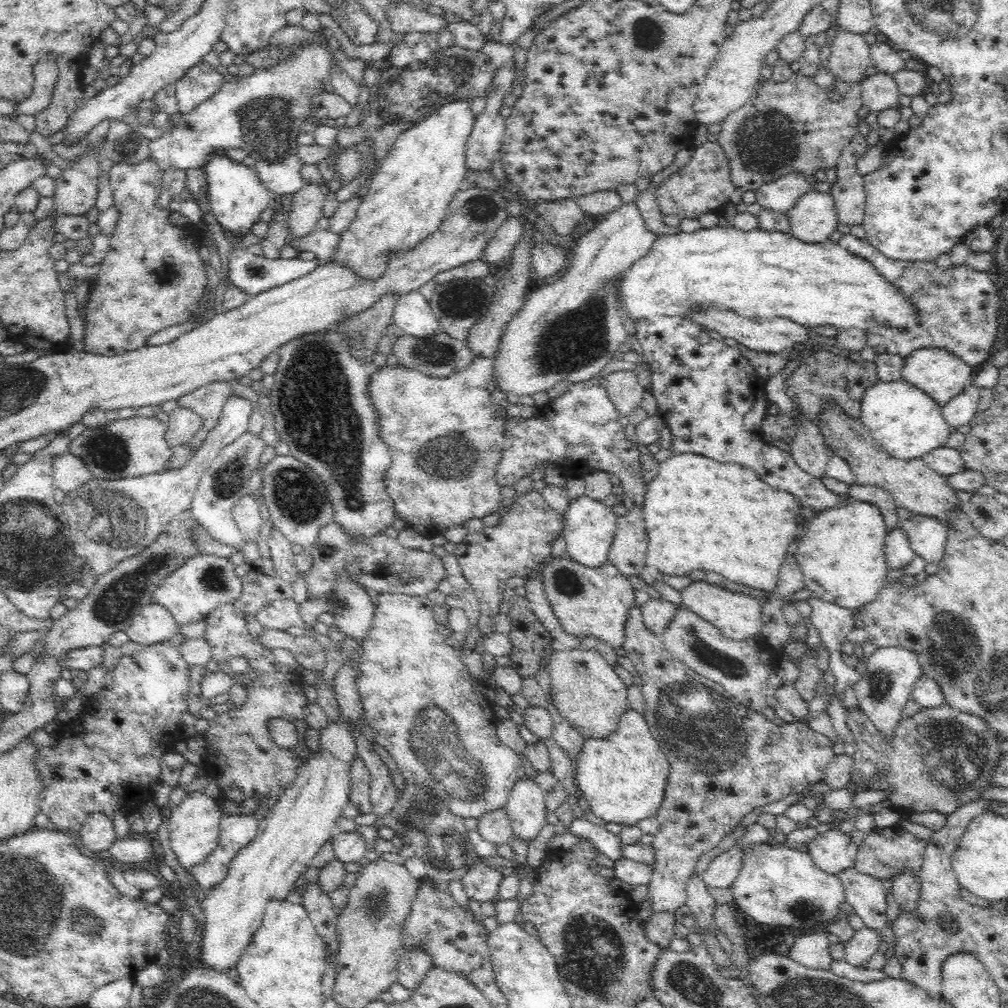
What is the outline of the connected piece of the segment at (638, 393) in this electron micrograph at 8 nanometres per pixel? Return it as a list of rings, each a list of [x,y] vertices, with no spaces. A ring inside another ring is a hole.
[[[616,371],[605,376],[606,394],[618,416],[629,416],[640,407],[646,388],[640,386],[634,371]]]

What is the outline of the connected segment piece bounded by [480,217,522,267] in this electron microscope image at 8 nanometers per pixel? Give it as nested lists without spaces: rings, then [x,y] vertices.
[[[508,217],[502,223],[502,226],[498,228],[488,245],[483,249],[480,258],[482,261],[495,267],[501,260],[511,256],[512,250],[522,236],[522,221],[520,219],[521,217]]]

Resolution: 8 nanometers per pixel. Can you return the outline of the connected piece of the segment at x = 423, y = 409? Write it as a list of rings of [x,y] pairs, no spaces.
[[[485,356],[476,357],[464,370],[451,374],[444,378],[434,378],[430,375],[422,374],[418,370],[408,368],[403,364],[397,362],[394,365],[385,364],[378,368],[372,368],[369,374],[370,382],[368,382],[368,397],[370,397],[370,405],[376,411],[376,425],[378,425],[378,434],[380,439],[386,443],[388,448],[391,464],[386,470],[384,478],[385,492],[388,497],[393,501],[395,513],[398,514],[400,520],[404,523],[405,527],[414,530],[428,538],[443,533],[454,525],[464,525],[467,520],[471,518],[480,518],[486,516],[497,509],[501,509],[500,504],[500,486],[497,484],[495,475],[496,469],[501,462],[501,451],[504,446],[504,435],[502,435],[502,428],[506,418],[509,418],[504,411],[504,407],[496,405],[490,399],[490,393],[496,390],[494,379],[492,379],[492,359]]]

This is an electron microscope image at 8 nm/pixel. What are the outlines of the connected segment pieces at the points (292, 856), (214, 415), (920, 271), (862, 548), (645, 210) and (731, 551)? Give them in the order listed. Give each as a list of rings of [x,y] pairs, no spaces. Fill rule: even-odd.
[[[332,723],[320,732],[319,752],[312,753],[309,759],[298,769],[291,785],[271,803],[270,810],[259,822],[256,838],[248,846],[238,851],[226,872],[226,878],[205,890],[205,897],[200,902],[204,912],[204,931],[202,934],[202,958],[200,963],[219,974],[236,969],[240,958],[244,956],[248,944],[262,926],[266,905],[272,899],[284,900],[293,890],[294,882],[311,864],[312,858],[320,846],[335,835],[336,819],[342,815],[349,801],[350,764],[357,751],[351,728],[344,723]]]
[[[226,381],[208,383],[178,399],[180,407],[188,407],[202,419],[202,426],[198,428],[189,443],[192,447],[200,448],[206,435],[216,426],[223,406],[233,391]]]
[[[851,233],[842,234],[837,242],[850,253],[870,262],[917,310],[919,325],[911,331],[876,327],[867,334],[867,346],[876,355],[894,354],[905,359],[913,350],[938,347],[950,351],[970,366],[988,360],[990,348],[996,338],[996,315],[1001,302],[1000,291],[994,287],[988,272],[974,270],[966,263],[941,269],[935,262],[888,259],[866,238],[859,238]]]
[[[850,501],[850,503],[846,503],[842,508],[828,508],[828,510],[824,510],[824,512],[817,513],[814,520],[810,520],[810,524],[808,524],[808,528],[804,530],[804,534],[802,534],[802,540],[800,542],[796,542],[797,548],[796,551],[792,554],[794,560],[796,560],[798,567],[803,574],[804,580],[804,587],[812,591],[814,597],[821,599],[825,602],[830,602],[832,604],[836,604],[841,606],[842,608],[849,608],[849,609],[858,609],[860,606],[866,605],[868,602],[871,602],[878,594],[879,591],[885,586],[886,584],[886,574],[887,574],[887,563],[885,562],[885,554],[883,551],[884,548],[884,538],[886,536],[886,526],[883,522],[882,514],[879,512],[879,509],[876,505],[872,505],[866,502],[854,502]]]
[[[649,185],[649,187],[642,192],[636,194],[636,201],[634,205],[638,207],[640,214],[645,222],[645,227],[656,234],[661,235],[675,235],[681,232],[680,227],[666,226],[662,213],[660,213],[660,207],[658,207],[658,201],[654,197],[654,188],[656,185]]]
[[[691,453],[661,456],[658,475],[647,485],[641,508],[644,516],[643,524],[648,540],[645,558],[646,565],[653,566],[663,575],[667,574],[668,576],[688,576],[694,570],[710,570],[710,572],[722,574],[724,578],[728,578],[728,580],[732,580],[734,583],[742,584],[756,590],[762,590],[766,593],[772,593],[772,590],[777,586],[780,566],[782,566],[782,562],[789,560],[789,558],[786,558],[786,554],[791,554],[788,551],[788,546],[794,542],[794,536],[796,536],[796,530],[798,530],[796,528],[796,516],[805,512],[796,498],[792,498],[788,492],[773,490],[768,484],[758,478],[753,470],[743,468],[736,464],[722,464],[710,458]]]

